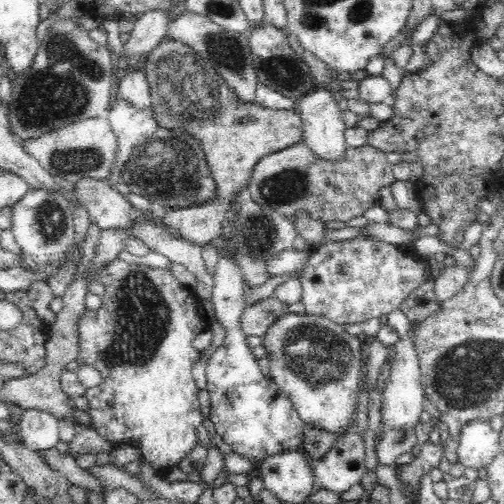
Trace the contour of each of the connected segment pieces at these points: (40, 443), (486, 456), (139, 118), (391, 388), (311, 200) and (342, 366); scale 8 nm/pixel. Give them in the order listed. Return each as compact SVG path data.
M25 410L22 414L20 428L22 443L35 451L48 450L60 441L58 419L46 411Z
M471 420L458 439L458 459L466 468L487 468L499 454L499 432L490 427L490 421Z
M124 98L114 100L112 108L105 116L117 144L113 154L113 166L105 178L105 182L114 187L115 184L123 182L121 168L124 163L134 156L136 148L142 148L149 141L159 126L153 118L151 107L138 109Z
M399 308L388 314L388 325L399 335L395 343L396 355L392 359L390 377L385 381L386 387L382 393L381 418L384 431L388 429L407 429L414 427L420 421L422 401L425 399L424 389L420 382L420 361L417 358L415 344L408 338L408 330L412 322Z
M302 140L260 159L247 190L254 202L272 208L272 212L280 212L280 216L288 220L294 221L297 213L306 213L322 223L347 222L363 216L366 210L377 205L379 190L390 187L395 181L392 164L386 160L382 149L368 144L360 148L347 146L342 162L323 162Z
M286 314L278 318L266 334L263 346L269 358L270 378L291 400L298 416L304 423L328 432L344 432L352 426L357 412L356 402L360 396L362 382L362 351L365 341L349 334L344 325L338 325L322 316L308 314Z

